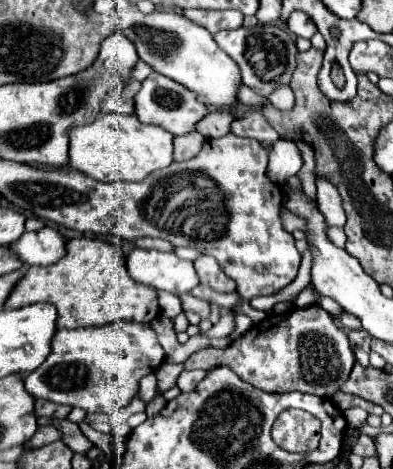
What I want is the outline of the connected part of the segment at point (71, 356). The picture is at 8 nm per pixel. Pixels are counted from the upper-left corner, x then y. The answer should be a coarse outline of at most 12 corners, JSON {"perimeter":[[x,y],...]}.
{"perimeter":[[149,324],[57,330],[35,398],[127,408],[165,358]]}

